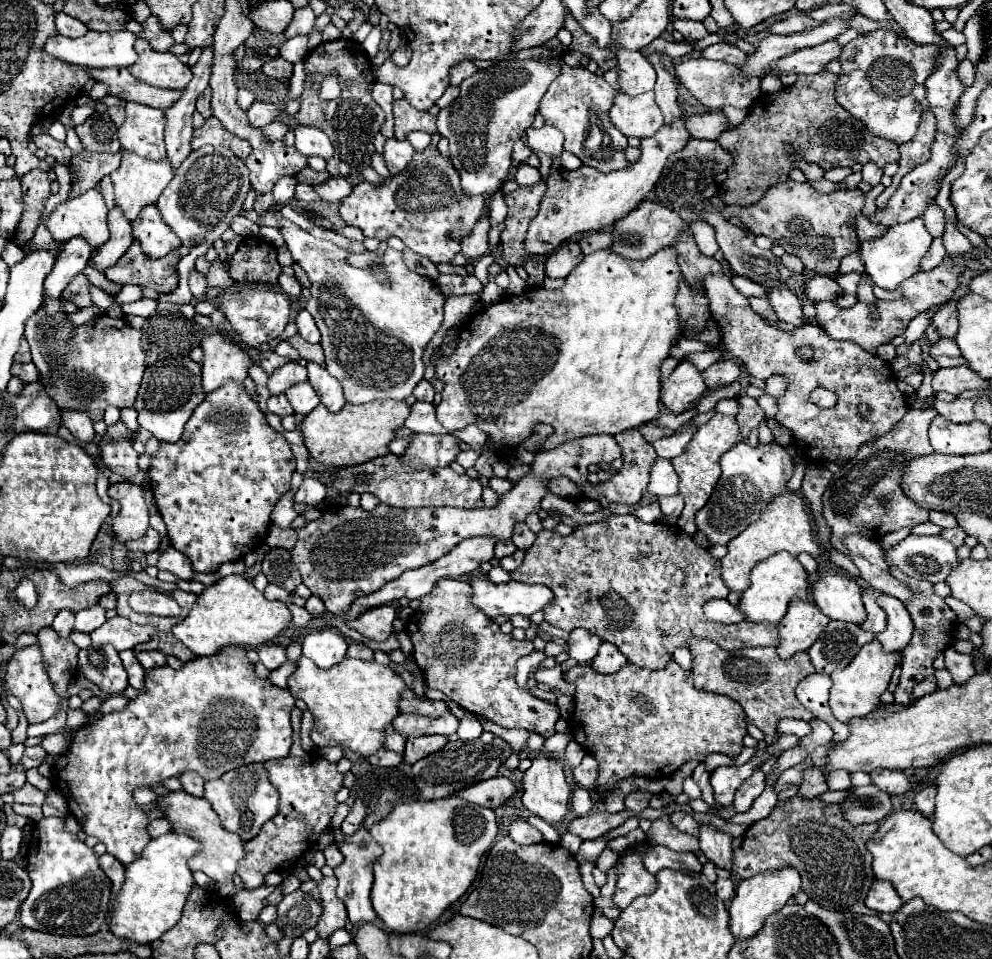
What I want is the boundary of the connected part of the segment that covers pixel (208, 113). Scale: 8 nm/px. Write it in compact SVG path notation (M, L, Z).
M206 87L204 93L196 99L196 109L202 113L204 119L212 117L212 109L210 109L210 87Z

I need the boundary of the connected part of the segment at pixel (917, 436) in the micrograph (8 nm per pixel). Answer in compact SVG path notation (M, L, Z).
M910 409L890 433L864 445L852 461L832 475L824 493L824 519L832 529L830 541L838 551L848 553L842 539L850 533L880 539L900 527L914 527L928 521L928 511L904 495L900 477L910 459L934 453L934 447L928 441L928 427L934 417L938 417L936 409Z

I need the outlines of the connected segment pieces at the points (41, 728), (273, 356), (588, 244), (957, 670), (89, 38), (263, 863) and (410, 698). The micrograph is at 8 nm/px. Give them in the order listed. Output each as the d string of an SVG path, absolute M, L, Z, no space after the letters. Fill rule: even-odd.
M62 701L57 714L51 719L40 723L30 724L27 730L28 737L42 736L46 734L62 733L66 731L67 701Z
M264 351L262 355L260 355L260 367L270 375L274 369L278 369L278 367L282 367L282 365L286 365L288 363L288 357L280 357L278 353L274 353L274 351Z
M594 231L594 233L588 233L584 237L580 237L580 249L584 255L590 255L594 251L600 251L600 249L608 249L610 243L612 243L612 237L608 231Z
M948 647L944 651L944 659L946 659L946 669L954 677L954 683L956 685L966 683L976 673L972 657L970 655L964 655L964 653L958 653L954 647Z
M88 31L84 37L78 39L68 39L62 35L54 35L52 39L48 39L48 43L44 45L44 51L48 51L48 55L70 63L70 65L82 65L82 67L130 67L136 61L136 51L134 51L134 41L136 35L130 31L110 31L110 33L100 33L100 31ZM104 63L124 63L124 65L104 65Z
M298 707L292 709L292 747L290 753L282 759L274 759L264 763L268 771L270 783L276 787L280 795L280 809L278 813L260 829L256 839L244 843L244 863L240 863L240 879L248 889L256 889L264 883L264 877L280 867L288 867L298 861L320 837L322 831L330 827L330 819L336 811L336 793L342 787L342 773L338 773L336 765L326 761L322 755L306 753L300 747L300 719L302 711Z
M404 689L400 693L400 713L415 713L427 717L440 717L442 713L446 713L448 707L443 701L430 701L426 697L416 695L412 689Z

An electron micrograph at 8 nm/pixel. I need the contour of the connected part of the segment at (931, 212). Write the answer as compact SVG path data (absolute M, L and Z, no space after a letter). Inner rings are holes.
M929 205L922 217L928 232L933 238L943 236L945 228L944 212L938 205Z

